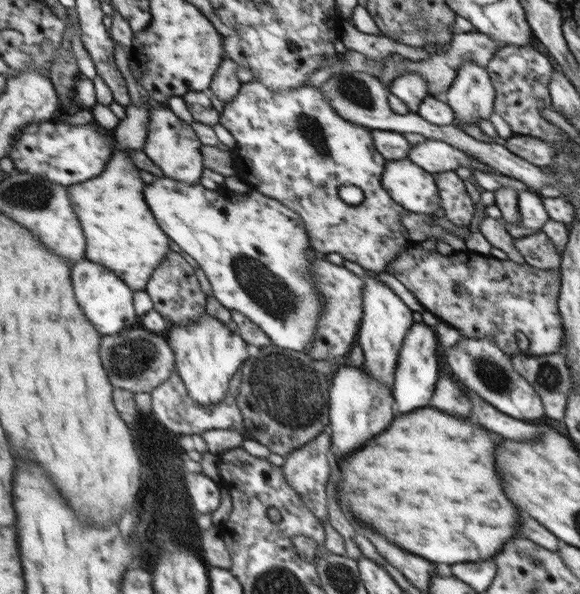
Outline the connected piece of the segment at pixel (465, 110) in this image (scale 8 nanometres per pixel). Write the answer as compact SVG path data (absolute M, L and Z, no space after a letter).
M463 61L444 100L451 106L454 123L475 123L494 112L495 88L486 67Z

